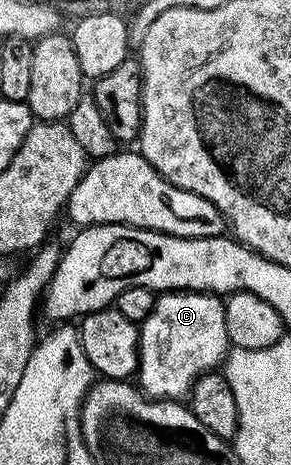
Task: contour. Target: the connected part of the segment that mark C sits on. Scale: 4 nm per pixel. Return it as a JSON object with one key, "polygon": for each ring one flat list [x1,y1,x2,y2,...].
{"polygon":[[172,290,159,293,155,297,152,312,140,323,138,335,136,382,147,398,185,399,199,376,217,371,225,363,227,353,231,349,228,328,224,328,225,307,226,303,219,295,200,290]]}

